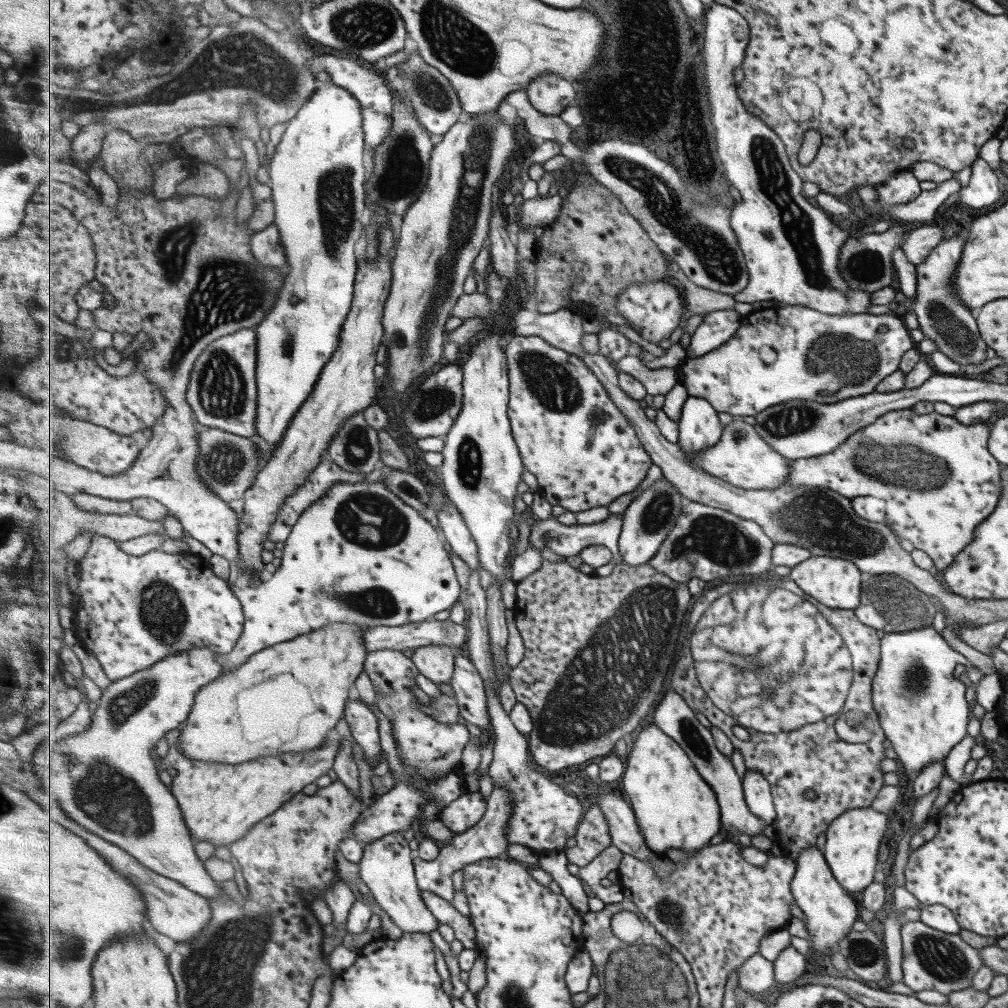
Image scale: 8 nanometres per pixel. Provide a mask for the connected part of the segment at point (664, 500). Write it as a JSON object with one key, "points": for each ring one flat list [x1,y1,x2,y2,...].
{"points":[[665,476,655,481,655,484,645,489,643,493,639,493,627,507,623,518,620,552,626,564,640,567,648,565,677,527,678,521,684,514,684,507,682,492]]}

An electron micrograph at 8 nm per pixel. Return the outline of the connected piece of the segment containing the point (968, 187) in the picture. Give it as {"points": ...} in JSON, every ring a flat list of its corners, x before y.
{"points":[[977,157,970,168,970,178,965,186,957,191,956,204,969,206,969,208,983,208,993,204,1001,194,999,193,999,180,993,174,990,166]]}

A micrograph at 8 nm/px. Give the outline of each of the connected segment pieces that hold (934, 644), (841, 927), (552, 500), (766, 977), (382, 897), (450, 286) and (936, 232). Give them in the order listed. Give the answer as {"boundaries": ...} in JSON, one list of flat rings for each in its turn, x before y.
{"boundaries":[[[933,626,915,628,907,630,907,632,885,633,883,637,879,639,879,642,879,661,877,669,875,669,875,675,871,677,871,704,873,704,873,710,875,710,875,714,877,714,879,726,881,727,881,730,883,730,883,734,885,734,886,739,891,742,893,752,897,754,896,762,899,762,899,765,903,768,905,778,908,778,911,781,913,776,918,773,921,768,925,768,927,764,931,764,931,762,935,762,935,760,944,760,945,756,947,756,947,752,949,752,949,750,951,750,951,748,966,735,965,730,970,717,971,703,968,699,965,699,967,688,964,681,956,675,955,671,955,668,959,664,965,664,966,661,961,654,957,654,957,652,954,652,947,646,947,644,945,644,945,640,941,637,941,634,936,632]],[[815,845,805,847,803,854,797,859,797,872,791,880,791,892,795,898,795,904,803,909,807,933,813,942,813,949,821,956,829,954,829,948,842,942,847,936,849,926,855,920,855,902,845,894,846,889,835,880,830,872,826,859]],[[515,335,510,339,505,346,507,359,509,359,510,368,510,421,514,438,518,442,519,450,522,453,522,460,526,465,527,470,531,472,538,481,538,491,544,498,553,506,562,506,567,511,571,512,585,512,586,510,597,508,599,506,609,506,615,502,619,496,631,494,635,492,643,480,647,478,650,468,654,465,654,460,651,458,650,452,647,451,643,441,639,438,638,432,631,424,631,421,623,414,622,409,617,407,613,402,609,391,599,380,599,377,593,372,590,365,586,363,581,357,574,353,563,351,547,342,540,336]],[[761,954,753,955,747,962,737,970,739,972,739,982,749,993,758,996,759,992,769,990,776,980,776,972,773,961,767,960]],[[390,832,383,838,363,846,359,874,370,889,375,901,403,933,430,934,439,928,440,922,421,896,422,890,418,885,414,858,411,854,413,852,409,848,409,841,405,840,403,832]],[[498,112,463,118,455,123,451,130,435,145,430,162,430,180,425,191,407,210,398,238,398,246,393,258,394,282,391,296,387,299,383,326,386,329,384,344,388,347,388,374,391,387,387,396,399,400,409,388,424,380,441,365,443,347,445,347,445,324,453,314,453,308,465,292,463,284,473,272,473,262,483,250,487,236,491,232,495,202,493,186,497,178,503,176,505,164,509,162,517,146,513,126,501,122]],[[928,223,922,227,909,231,901,242,903,251,909,264,919,264,929,254,929,251,943,239,943,231,935,224]]]}

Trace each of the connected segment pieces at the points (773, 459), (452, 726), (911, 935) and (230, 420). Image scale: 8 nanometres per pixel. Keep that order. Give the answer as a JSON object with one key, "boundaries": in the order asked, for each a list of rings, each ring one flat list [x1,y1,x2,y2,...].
{"boundaries":[[[734,417,731,423,725,425,722,439,713,448,693,456,687,452,684,454,710,475,722,478,739,488,751,490,775,490,787,485,793,464,791,459,781,455,773,445,759,435,755,424,743,422,741,417]],[[377,650,368,652,365,665,372,686,377,692,375,703,389,716,393,724,393,734,396,738,397,752,402,764,409,766,411,772,418,773,425,780,441,780,451,772,459,769,459,762,463,758,463,750,467,748,471,735,477,733,464,721,459,723,441,723,419,709,419,698,413,692,417,686,418,667,407,658,403,652,397,650]],[[921,921,904,922,900,928,902,944,902,982,913,990,935,990,939,994,963,990,971,986,971,977,981,966,979,950,969,946,959,934,945,934,925,926]],[[255,328,241,329,221,336,198,358,190,378,190,401,198,422,205,427,217,427,247,438,258,436,258,333]]]}

